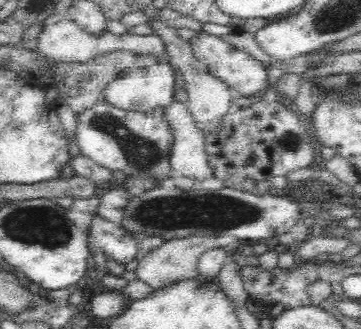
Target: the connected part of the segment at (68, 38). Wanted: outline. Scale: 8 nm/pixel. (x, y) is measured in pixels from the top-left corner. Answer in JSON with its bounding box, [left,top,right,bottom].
[37,19,166,63]

